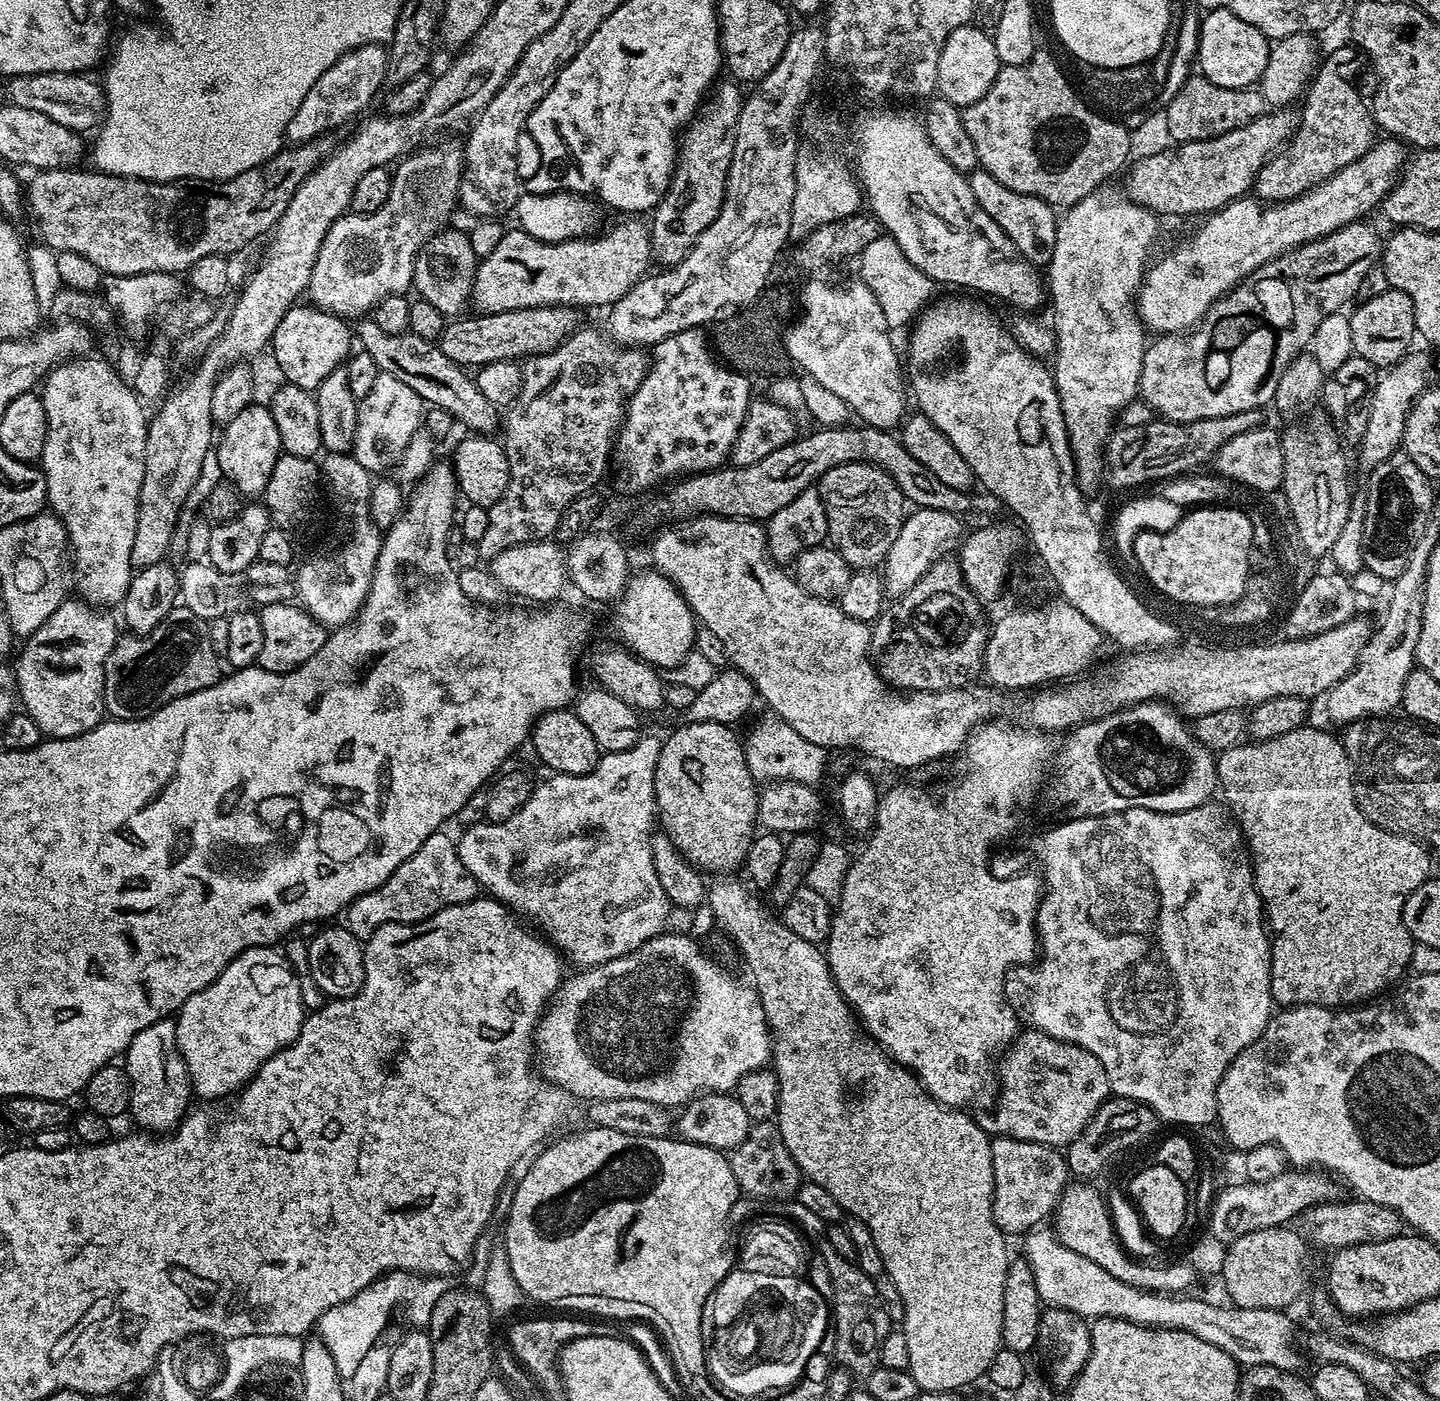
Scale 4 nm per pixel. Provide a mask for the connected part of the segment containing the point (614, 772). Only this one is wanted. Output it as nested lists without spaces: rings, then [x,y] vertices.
[[[645,735],[630,750],[621,752],[609,752],[601,755],[600,761],[596,763],[596,768],[592,772],[587,772],[581,776],[565,776],[563,774],[549,775],[549,780],[545,784],[537,783],[532,789],[532,797],[529,798],[521,808],[515,812],[506,822],[494,824],[485,822],[483,824],[470,824],[463,829],[464,832],[456,840],[458,858],[462,858],[462,866],[470,870],[470,874],[476,879],[477,885],[484,888],[489,897],[500,901],[511,910],[517,917],[529,916],[532,920],[540,923],[539,931],[561,953],[568,952],[567,959],[580,964],[585,969],[595,968],[598,964],[605,964],[614,958],[622,958],[638,946],[642,946],[650,938],[661,935],[665,931],[664,923],[668,920],[668,910],[670,903],[666,894],[662,890],[662,885],[658,882],[658,874],[655,873],[654,858],[651,854],[651,837],[654,833],[654,813],[656,812],[656,795],[654,794],[654,770],[658,766],[660,757],[659,739]]]

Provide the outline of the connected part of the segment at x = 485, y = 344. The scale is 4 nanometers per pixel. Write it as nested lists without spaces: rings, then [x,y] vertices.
[[[551,304],[537,308],[519,308],[509,312],[471,315],[445,323],[438,341],[442,354],[446,354],[446,358],[461,366],[479,366],[499,360],[519,361],[521,358],[550,352],[582,324],[581,309],[570,304]]]

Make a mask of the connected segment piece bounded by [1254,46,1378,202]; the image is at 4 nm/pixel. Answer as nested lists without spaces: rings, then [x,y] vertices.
[[[1352,46],[1336,48],[1329,56],[1327,53],[1302,98],[1304,109],[1298,112],[1295,132],[1286,147],[1263,164],[1260,173],[1256,175],[1255,199],[1261,202],[1293,200],[1323,180],[1329,180],[1335,172],[1350,166],[1372,148],[1378,136],[1378,128],[1372,119],[1369,105],[1360,97],[1359,90],[1340,73],[1344,64],[1350,63],[1355,56],[1358,56],[1358,52]]]

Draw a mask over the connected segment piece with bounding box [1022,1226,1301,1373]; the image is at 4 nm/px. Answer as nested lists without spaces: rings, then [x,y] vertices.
[[[1040,1226],[1027,1233],[1023,1237],[1022,1252],[1023,1259],[1034,1270],[1034,1282],[1045,1305],[1070,1311],[1083,1318],[1109,1316],[1147,1328],[1186,1330],[1196,1338],[1202,1338],[1202,1342],[1210,1342],[1210,1346],[1226,1350],[1237,1365],[1269,1364],[1271,1368],[1281,1368],[1284,1372],[1301,1371],[1300,1352],[1296,1349],[1296,1328],[1287,1311],[1279,1308],[1224,1308],[1211,1305],[1204,1298],[1195,1300],[1192,1294],[1165,1294],[1126,1286],[1126,1282],[1118,1282],[1114,1274],[1106,1274],[1106,1270],[1090,1262],[1090,1258],[1074,1254],[1074,1250],[1057,1238],[1055,1231],[1048,1229],[1047,1232],[1046,1229]]]

